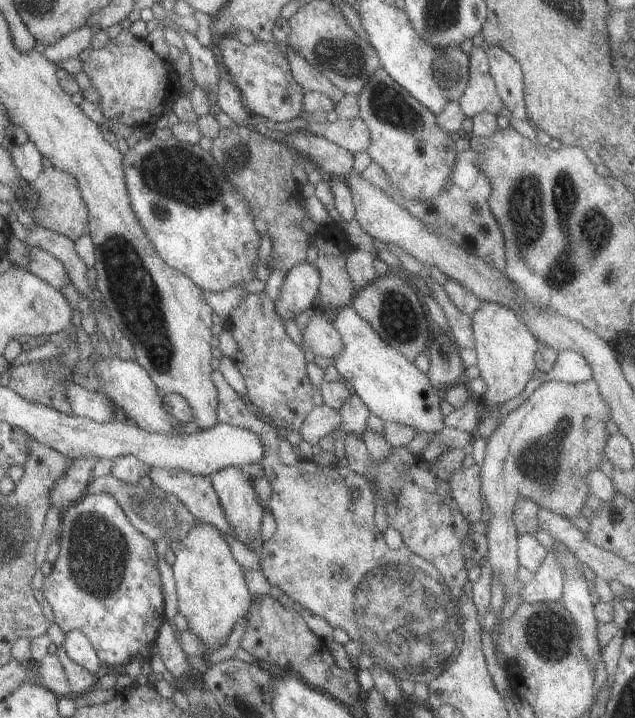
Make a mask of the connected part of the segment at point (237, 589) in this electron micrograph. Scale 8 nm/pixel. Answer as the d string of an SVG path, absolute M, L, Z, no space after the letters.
M195 520L185 538L175 540L171 536L169 546L175 556L171 572L175 578L177 612L187 620L189 630L205 642L205 654L209 654L219 648L229 638L233 626L247 616L253 596L245 584L245 570L231 556L223 534L207 522Z

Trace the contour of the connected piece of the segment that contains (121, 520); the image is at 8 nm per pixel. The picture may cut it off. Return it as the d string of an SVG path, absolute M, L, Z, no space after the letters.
M83 494L75 504L61 512L59 518L59 554L51 564L51 572L43 578L43 586L39 590L39 596L45 598L45 602L51 606L53 622L65 634L77 630L87 636L101 664L127 666L131 660L137 660L139 664L149 662L153 642L165 622L157 572L157 550L153 540L131 526L131 522L123 514L123 508L111 494Z

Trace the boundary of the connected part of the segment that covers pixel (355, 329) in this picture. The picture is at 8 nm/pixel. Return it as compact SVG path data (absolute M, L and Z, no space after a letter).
M347 304L343 308L337 308L337 310L327 310L325 312L333 324L333 328L337 330L339 338L341 338L341 352L333 358L333 364L339 372L341 378L347 380L347 384L351 386L353 390L353 396L359 396L361 402L369 408L369 414L375 414L379 416L381 420L385 422L395 422L395 424L403 424L403 426L409 426L409 428L415 428L417 432L439 432L445 428L443 424L443 414L439 412L439 394L431 388L429 380L427 380L427 374L421 374L413 362L409 362L403 354L399 354L395 348L391 348L389 344L385 344L377 334L375 330L363 320L357 316L357 312Z

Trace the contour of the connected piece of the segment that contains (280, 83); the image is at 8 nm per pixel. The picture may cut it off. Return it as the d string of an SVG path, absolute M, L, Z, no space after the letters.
M225 34L215 40L213 54L217 56L223 78L239 88L243 104L251 116L259 114L273 122L285 122L297 118L297 114L301 112L301 100L305 90L293 80L289 62L275 44L255 40L249 46L245 46L233 34Z

